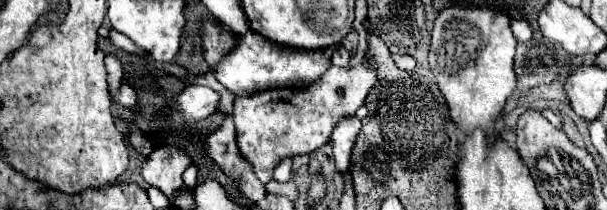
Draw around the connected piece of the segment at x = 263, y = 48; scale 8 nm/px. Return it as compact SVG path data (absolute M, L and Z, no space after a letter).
M247 31L235 47L221 57L217 65L211 67L211 73L215 79L225 85L233 95L243 97L255 91L265 91L273 87L305 87L311 85L315 79L323 75L325 69L331 65L333 47L329 49L291 49L291 47L279 47L277 43L271 43L269 39L261 37L255 31Z

